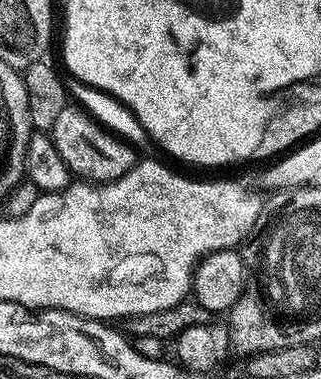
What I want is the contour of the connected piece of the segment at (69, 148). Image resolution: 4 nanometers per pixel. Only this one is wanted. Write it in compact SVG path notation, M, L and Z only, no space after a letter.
M67 104L63 112L59 112L51 131L51 141L71 175L90 184L119 180L139 161L138 151L132 145L106 130L77 104Z

